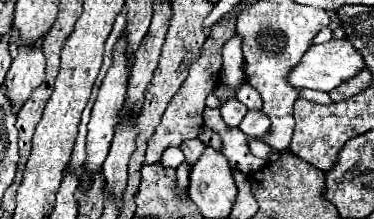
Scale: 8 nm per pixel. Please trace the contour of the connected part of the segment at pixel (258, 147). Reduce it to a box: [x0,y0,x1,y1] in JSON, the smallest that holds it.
[249,139,273,161]

